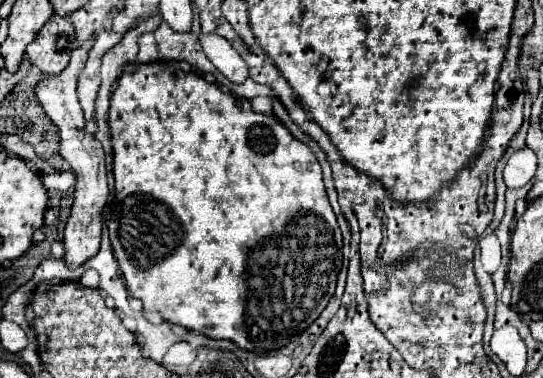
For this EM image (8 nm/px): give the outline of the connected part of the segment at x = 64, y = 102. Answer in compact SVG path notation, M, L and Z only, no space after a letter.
M85 44L81 48L77 48L77 54L71 56L69 66L61 72L61 80L41 80L33 90L35 90L35 98L41 104L41 108L45 110L45 114L51 118L51 122L57 126L59 130L59 154L71 164L77 184L75 184L75 198L73 198L73 206L71 206L71 214L67 218L67 226L65 226L65 262L69 262L69 266L77 268L81 266L85 260L89 260L91 256L95 256L99 252L99 240L101 240L101 212L103 206L107 202L109 196L109 188L107 188L107 170L105 170L105 154L103 154L103 146L101 142L87 132L85 128L85 118L83 118L83 110L77 98L77 78L85 66L85 58L87 58L87 50Z

